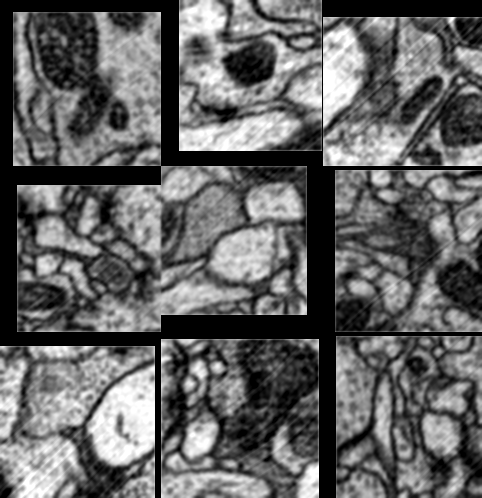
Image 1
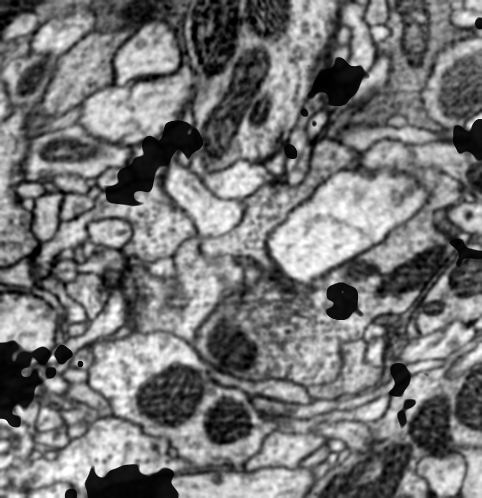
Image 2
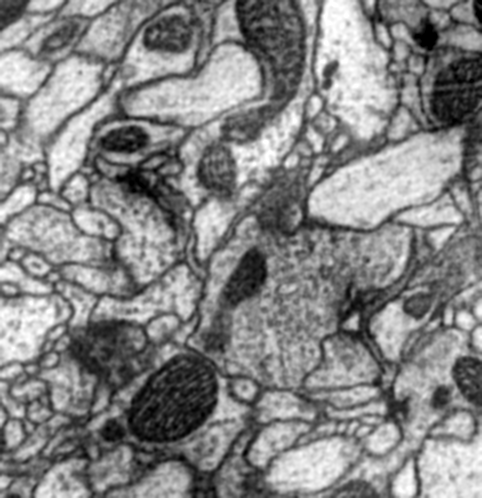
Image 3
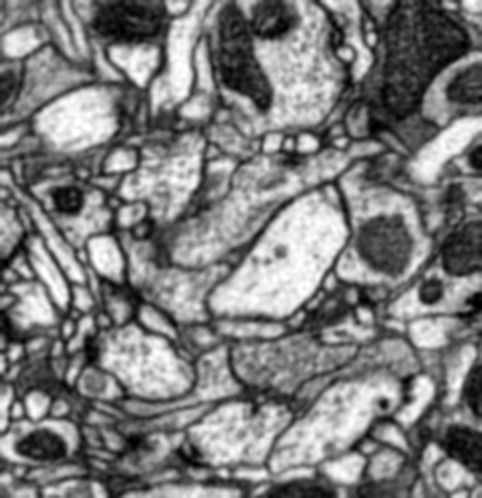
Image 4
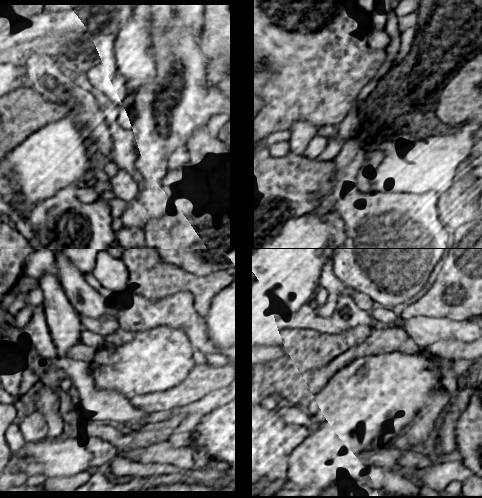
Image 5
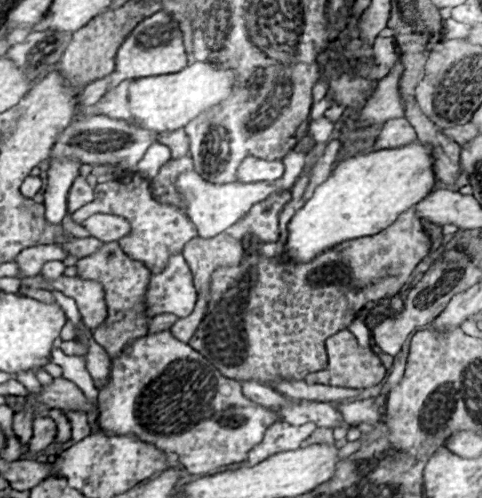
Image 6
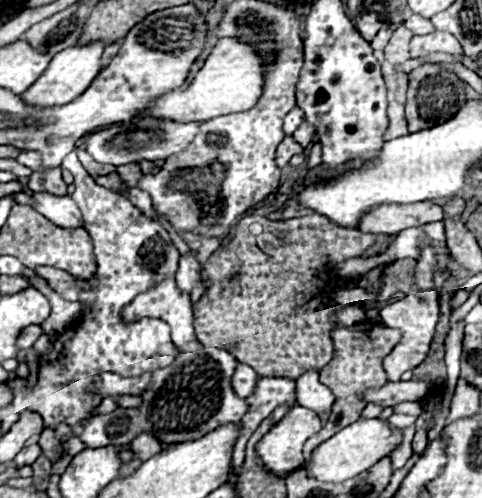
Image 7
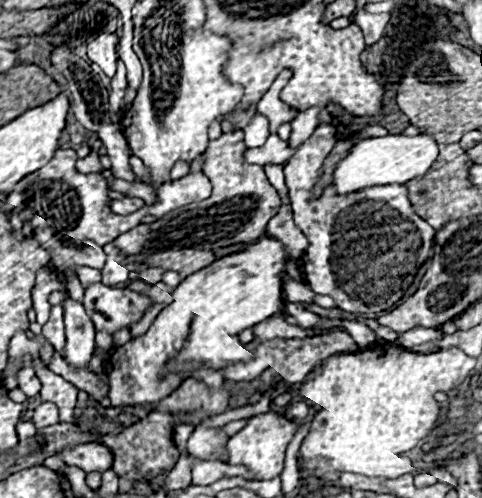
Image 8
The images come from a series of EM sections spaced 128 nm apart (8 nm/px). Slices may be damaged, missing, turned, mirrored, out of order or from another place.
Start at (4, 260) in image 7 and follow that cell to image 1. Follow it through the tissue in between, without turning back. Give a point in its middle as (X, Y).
(403, 433)

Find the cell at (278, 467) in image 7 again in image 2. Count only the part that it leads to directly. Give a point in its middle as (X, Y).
(280, 450)

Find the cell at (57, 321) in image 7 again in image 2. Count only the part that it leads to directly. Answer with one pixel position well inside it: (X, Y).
(90, 291)

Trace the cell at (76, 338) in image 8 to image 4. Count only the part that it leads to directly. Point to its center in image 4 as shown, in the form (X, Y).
(50, 274)

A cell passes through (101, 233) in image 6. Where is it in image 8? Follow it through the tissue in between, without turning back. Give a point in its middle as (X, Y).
(129, 205)

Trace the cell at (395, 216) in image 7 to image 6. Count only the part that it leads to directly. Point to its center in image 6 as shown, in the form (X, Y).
(443, 208)

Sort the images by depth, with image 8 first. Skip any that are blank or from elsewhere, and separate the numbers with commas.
8, 5, 4, 1, 2, 6, 3, 7

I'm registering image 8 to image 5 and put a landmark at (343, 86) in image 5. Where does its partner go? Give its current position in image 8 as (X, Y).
(310, 72)

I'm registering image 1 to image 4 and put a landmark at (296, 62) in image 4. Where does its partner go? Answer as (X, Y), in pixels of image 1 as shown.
(151, 68)

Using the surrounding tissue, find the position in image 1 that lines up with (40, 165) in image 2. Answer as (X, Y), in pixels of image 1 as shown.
(194, 301)

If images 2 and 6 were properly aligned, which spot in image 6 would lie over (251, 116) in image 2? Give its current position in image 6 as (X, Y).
(258, 114)

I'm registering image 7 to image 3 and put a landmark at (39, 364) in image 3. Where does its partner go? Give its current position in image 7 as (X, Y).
(24, 369)

